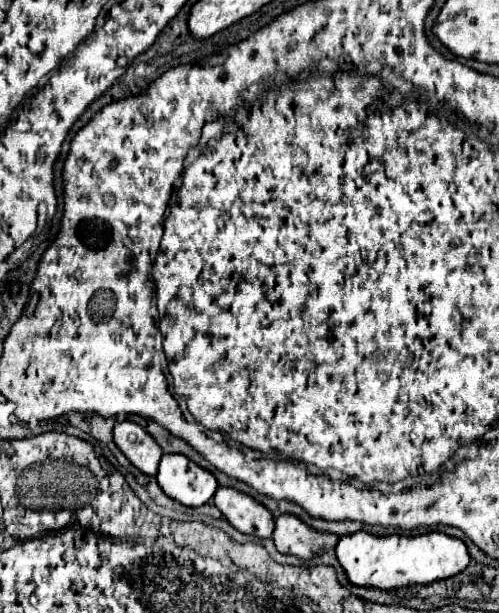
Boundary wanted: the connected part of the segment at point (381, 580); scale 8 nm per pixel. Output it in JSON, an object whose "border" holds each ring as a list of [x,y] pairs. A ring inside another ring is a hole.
{"border":[[[358,531],[340,537],[334,551],[352,585],[374,587],[382,591],[442,581],[452,575],[458,575],[470,563],[466,545],[460,539],[448,537],[444,533],[424,533],[414,537],[404,537],[404,535],[380,537],[366,531]]]}

